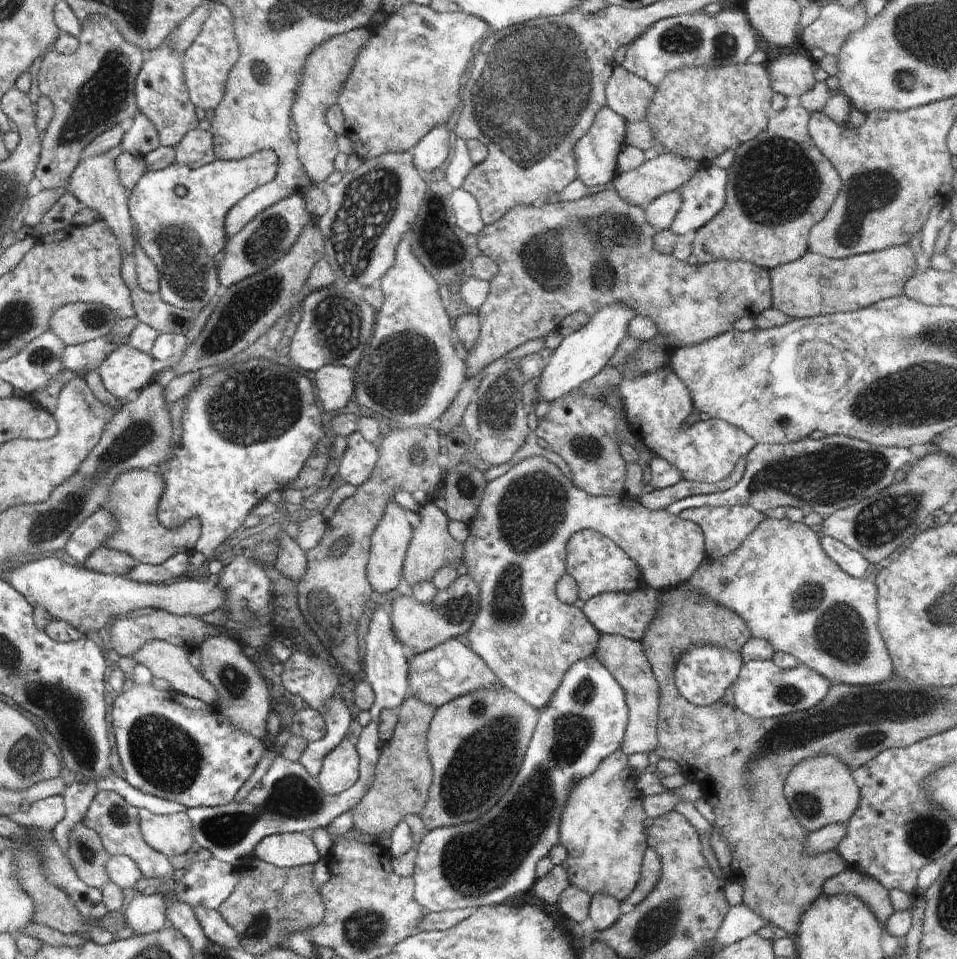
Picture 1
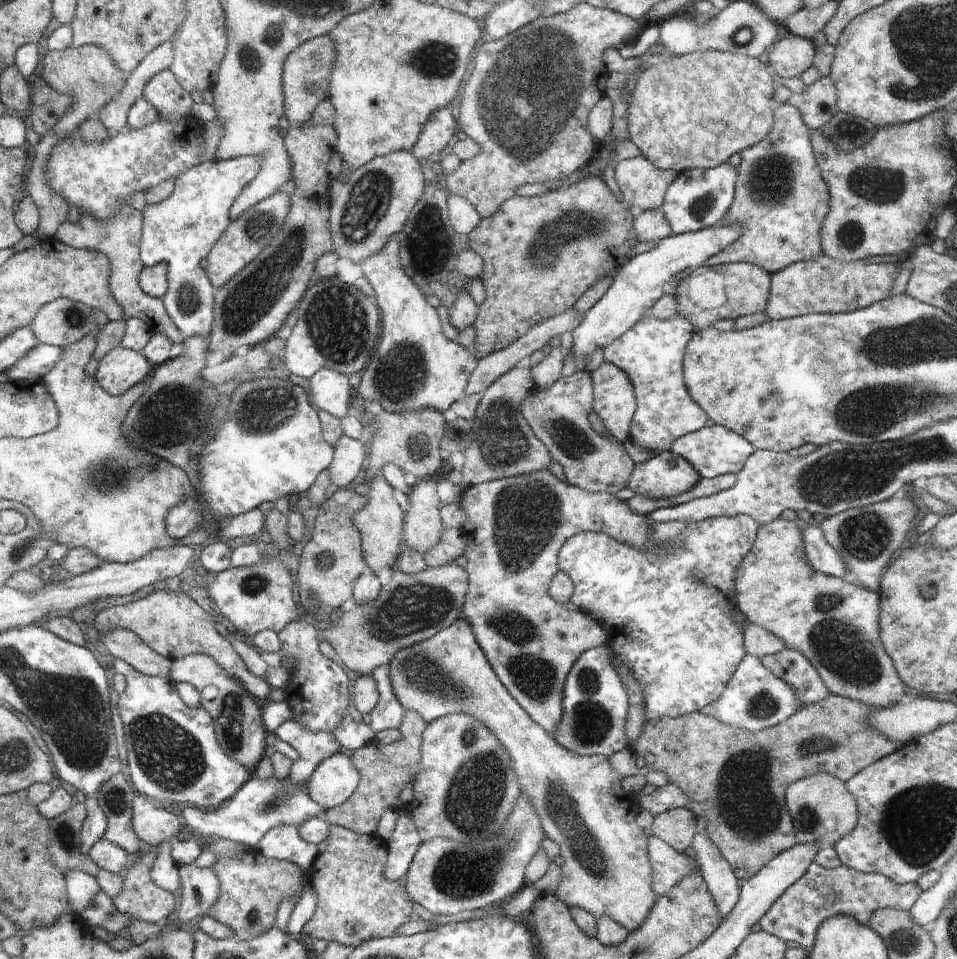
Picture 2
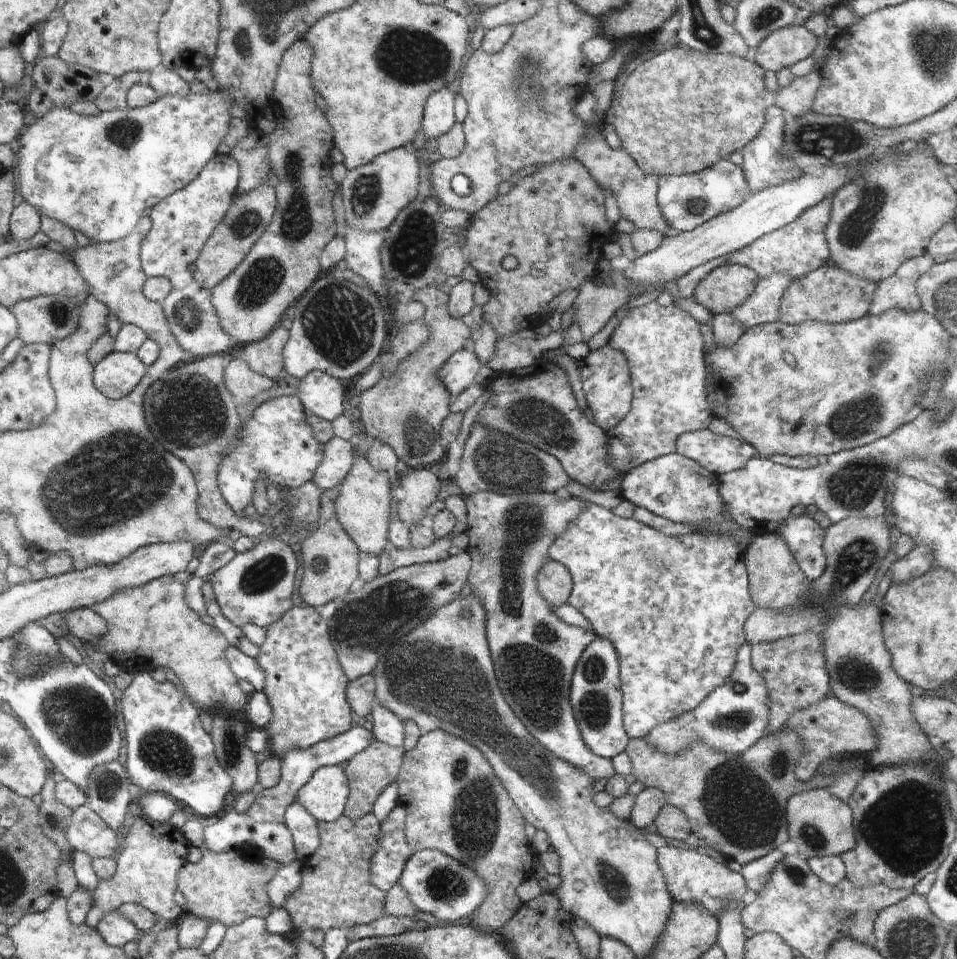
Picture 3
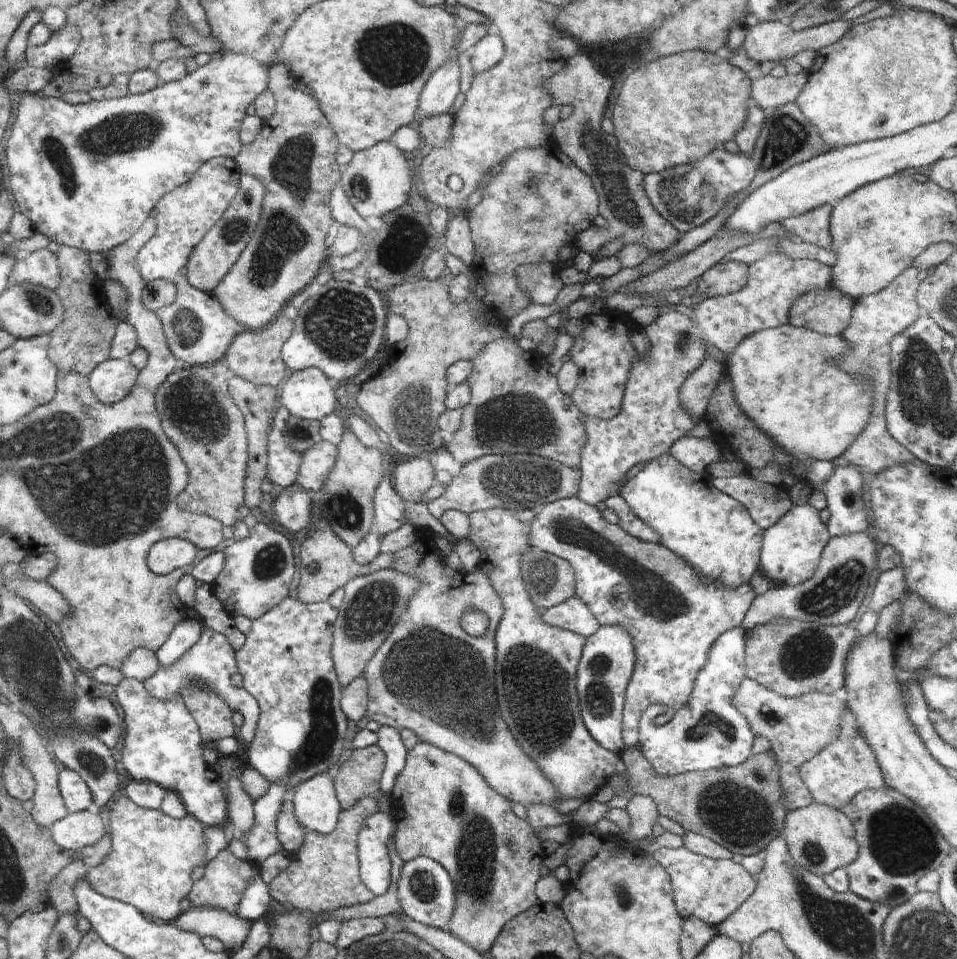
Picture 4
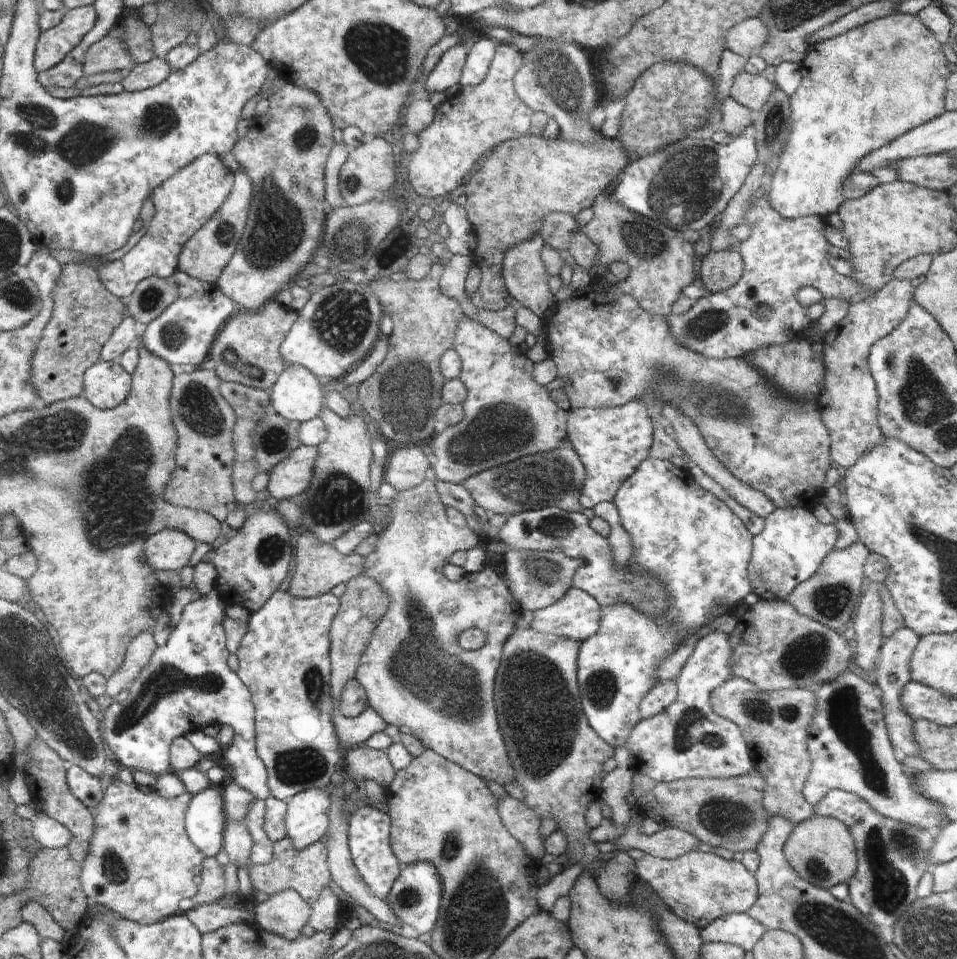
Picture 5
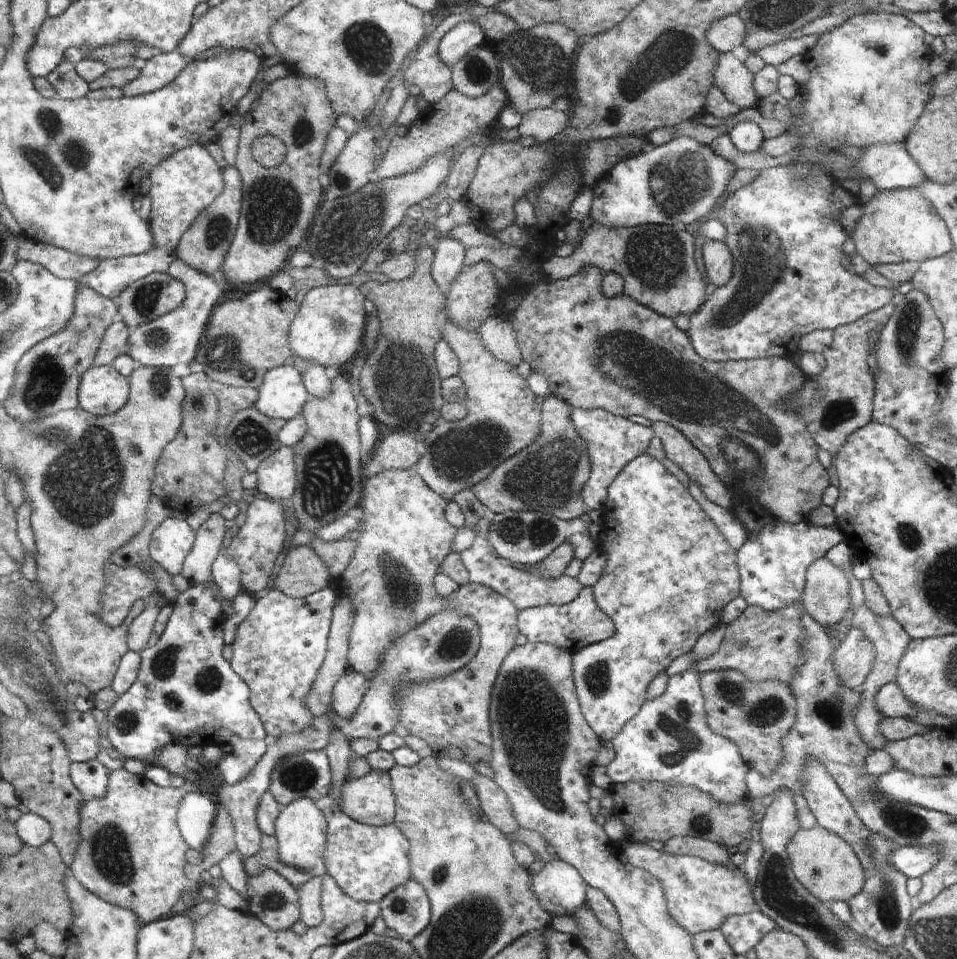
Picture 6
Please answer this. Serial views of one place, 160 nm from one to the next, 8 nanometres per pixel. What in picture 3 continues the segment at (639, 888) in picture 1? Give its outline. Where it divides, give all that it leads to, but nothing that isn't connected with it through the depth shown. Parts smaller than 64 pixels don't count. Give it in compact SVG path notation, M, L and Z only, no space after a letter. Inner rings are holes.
M666 845L656 848L656 852L658 866L666 880L666 889L674 903L694 902L694 904L706 908L710 914L714 914L714 918L718 918L726 900L743 902L742 898L747 890L744 876L730 870L728 866L717 862L708 854Z

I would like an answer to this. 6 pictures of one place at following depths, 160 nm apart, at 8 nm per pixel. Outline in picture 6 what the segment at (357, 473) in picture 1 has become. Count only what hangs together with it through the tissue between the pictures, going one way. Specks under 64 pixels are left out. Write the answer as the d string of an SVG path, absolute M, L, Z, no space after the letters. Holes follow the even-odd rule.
M283 446L266 457L256 470L258 490L275 501L292 498L297 488L296 456L294 447Z

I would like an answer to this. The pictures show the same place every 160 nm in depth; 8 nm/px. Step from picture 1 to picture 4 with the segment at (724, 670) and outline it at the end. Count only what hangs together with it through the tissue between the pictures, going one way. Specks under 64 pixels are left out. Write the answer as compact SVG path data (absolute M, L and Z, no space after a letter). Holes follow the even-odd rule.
M577 496L570 497L567 499L560 499L554 501L553 503L548 503L547 505L540 506L538 509L537 516L528 522L531 528L531 539L530 544L532 547L539 548L540 550L546 551L547 553L556 555L557 557L563 558L566 562L569 562L574 569L575 577L575 595L583 602L584 605L588 607L588 610L597 618L600 626L614 626L618 625L625 628L631 639L633 640L633 645L635 646L635 657L636 664L633 670L630 680L627 682L625 688L625 705L623 708L622 717L622 734L625 746L634 747L638 742L639 737L639 723L640 715L652 704L666 704L670 709L678 710L683 707L685 703L688 702L690 695L692 694L692 689L698 676L698 673L702 670L702 667L707 663L708 651L710 647L714 644L714 641L725 632L740 627L745 617L746 612L750 608L750 605L755 599L754 589L744 581L739 587L727 587L720 581L709 581L708 577L703 577L700 573L695 571L694 567L691 567L687 560L679 557L675 552L667 549L662 543L651 543L640 540L630 533L627 533L619 524L612 524L608 522L603 514L598 510L596 505L588 504L583 500L580 500Z

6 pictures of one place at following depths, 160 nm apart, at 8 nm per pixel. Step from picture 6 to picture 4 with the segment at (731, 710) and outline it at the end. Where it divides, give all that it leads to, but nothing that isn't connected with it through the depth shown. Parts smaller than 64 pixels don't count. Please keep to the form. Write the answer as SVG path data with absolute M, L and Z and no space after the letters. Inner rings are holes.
M744 677L732 702L746 717L755 736L764 736L772 743L770 752L775 754L775 761L779 764L779 781L783 786L783 805L787 812L809 805L813 796L800 778L799 768L838 738L843 714L847 711L844 695L814 692L785 697Z

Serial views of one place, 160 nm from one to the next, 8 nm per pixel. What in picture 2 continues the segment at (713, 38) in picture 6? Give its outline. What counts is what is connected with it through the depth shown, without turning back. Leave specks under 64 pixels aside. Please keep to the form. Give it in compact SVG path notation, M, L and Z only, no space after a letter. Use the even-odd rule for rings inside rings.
M786 34L768 54L769 68L780 78L798 78L814 64L815 45L812 39Z

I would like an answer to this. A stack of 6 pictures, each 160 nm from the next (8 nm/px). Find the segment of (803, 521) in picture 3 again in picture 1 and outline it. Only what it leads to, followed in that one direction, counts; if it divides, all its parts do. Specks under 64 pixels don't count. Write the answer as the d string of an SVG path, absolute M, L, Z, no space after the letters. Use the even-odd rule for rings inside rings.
M824 535L821 538L824 552L838 565L854 578L865 578L871 569L870 563L857 550L847 547L838 539Z

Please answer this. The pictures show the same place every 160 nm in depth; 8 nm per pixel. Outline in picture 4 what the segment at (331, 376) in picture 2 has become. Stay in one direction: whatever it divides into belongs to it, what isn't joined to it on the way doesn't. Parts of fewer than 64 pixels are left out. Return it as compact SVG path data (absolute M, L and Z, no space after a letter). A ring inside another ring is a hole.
M316 367L289 372L278 388L278 394L290 414L301 419L321 421L336 410L334 390Z

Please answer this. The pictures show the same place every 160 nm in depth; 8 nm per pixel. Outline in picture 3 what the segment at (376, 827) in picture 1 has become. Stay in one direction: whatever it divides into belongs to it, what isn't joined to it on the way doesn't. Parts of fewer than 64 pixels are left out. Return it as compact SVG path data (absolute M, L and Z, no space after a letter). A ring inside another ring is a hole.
M405 721L403 724L405 732L405 745L402 748L394 748L384 745L378 740L372 740L371 744L358 752L354 757L348 760L345 775L349 780L348 804L345 806L344 813L352 819L358 819L365 816L372 810L372 806L378 797L378 794L390 784L397 780L398 772L402 767L402 758L407 749L414 747L422 735L421 729L414 722Z

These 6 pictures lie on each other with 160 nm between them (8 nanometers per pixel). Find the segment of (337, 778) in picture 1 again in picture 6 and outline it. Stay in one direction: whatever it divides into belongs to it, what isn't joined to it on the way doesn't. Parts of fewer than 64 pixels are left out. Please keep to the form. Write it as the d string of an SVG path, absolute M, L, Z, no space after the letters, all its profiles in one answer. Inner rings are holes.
M302 797L281 808L274 836L277 838L278 855L283 863L312 871L321 878L327 875L324 858L325 846L328 844L328 819L324 811L318 809L314 799Z

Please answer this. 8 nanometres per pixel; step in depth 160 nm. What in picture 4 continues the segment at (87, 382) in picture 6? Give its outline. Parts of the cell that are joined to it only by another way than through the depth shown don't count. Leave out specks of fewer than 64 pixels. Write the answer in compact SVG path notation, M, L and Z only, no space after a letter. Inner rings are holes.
M108 359L89 374L89 386L103 403L122 401L134 388L140 371L127 359Z

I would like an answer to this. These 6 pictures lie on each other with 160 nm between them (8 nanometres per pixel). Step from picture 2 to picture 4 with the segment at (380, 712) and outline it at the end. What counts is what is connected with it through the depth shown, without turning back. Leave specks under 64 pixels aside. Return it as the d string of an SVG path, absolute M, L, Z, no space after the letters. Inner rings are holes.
M382 725L377 734L377 745L384 751L385 767L380 779L380 791L386 797L392 794L396 778L405 767L409 750L406 748L401 733L388 725Z

